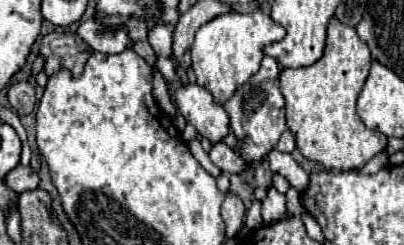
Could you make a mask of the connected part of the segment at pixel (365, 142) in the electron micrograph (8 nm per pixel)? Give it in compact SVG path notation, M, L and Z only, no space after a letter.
M333 17L327 27L323 57L309 67L281 71L287 127L297 137L297 149L329 171L359 169L387 147L387 137L381 131L365 127L357 115L357 97L369 75L371 61L371 51L365 41L359 39L355 27L343 25Z

